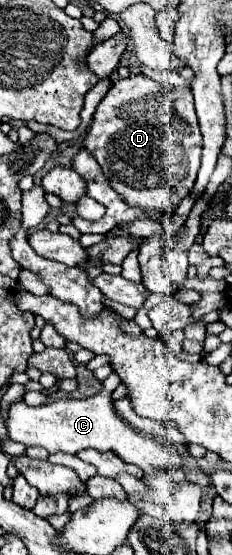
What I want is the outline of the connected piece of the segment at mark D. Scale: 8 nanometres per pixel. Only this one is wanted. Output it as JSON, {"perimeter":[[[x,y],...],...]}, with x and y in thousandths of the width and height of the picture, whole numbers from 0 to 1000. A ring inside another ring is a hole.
{"perimeter":[[[565,135],[513,142],[418,189],[392,229],[358,250],[358,265],[392,272],[487,341],[522,348],[556,369],[591,369],[651,380],[754,377],[780,359],[815,351],[815,341],[832,337],[858,308],[866,283],[866,243],[823,160],[677,150],[634,135]]]}

